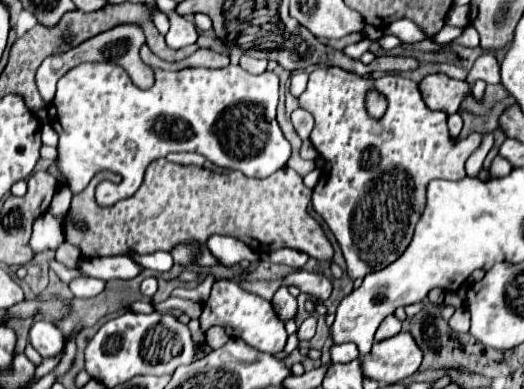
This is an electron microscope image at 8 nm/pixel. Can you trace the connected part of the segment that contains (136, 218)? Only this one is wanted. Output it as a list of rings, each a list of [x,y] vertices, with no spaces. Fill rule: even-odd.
[[[160,158],[160,160],[154,160],[146,168],[144,182],[136,190],[134,196],[124,198],[124,200],[120,200],[108,208],[100,208],[94,200],[94,188],[100,180],[112,180],[118,184],[120,176],[114,172],[102,170],[90,180],[90,184],[78,196],[72,198],[72,212],[70,214],[78,220],[88,222],[88,230],[74,230],[70,226],[66,230],[66,240],[72,242],[74,246],[78,246],[84,258],[122,256],[122,254],[128,254],[130,250],[136,250],[138,254],[150,254],[156,250],[170,252],[174,248],[174,244],[178,244],[178,240],[198,240],[202,244],[202,252],[198,256],[198,266],[214,266],[216,260],[212,258],[212,254],[208,252],[208,248],[204,244],[206,244],[208,236],[224,234],[224,236],[232,236],[232,238],[242,240],[244,244],[248,244],[258,254],[290,246],[290,248],[306,252],[308,256],[312,256],[316,260],[324,260],[324,262],[332,260],[332,244],[324,236],[320,224],[308,214],[312,190],[306,188],[302,182],[302,176],[296,174],[288,166],[280,168],[278,172],[270,174],[264,180],[258,180],[258,178],[246,178],[240,172],[218,174],[218,172],[210,172],[206,168],[180,166],[180,164],[172,164],[164,158]]]

